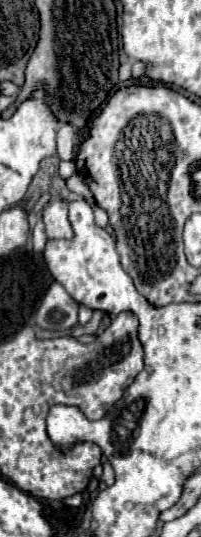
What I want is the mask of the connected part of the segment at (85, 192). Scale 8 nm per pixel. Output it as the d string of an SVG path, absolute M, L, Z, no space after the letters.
M75 173L71 179L67 179L67 187L73 191L73 193L77 193L77 195L81 195L83 199L91 199L91 191L89 191L89 187L87 187L87 183L83 181L83 177L79 175L79 173Z

